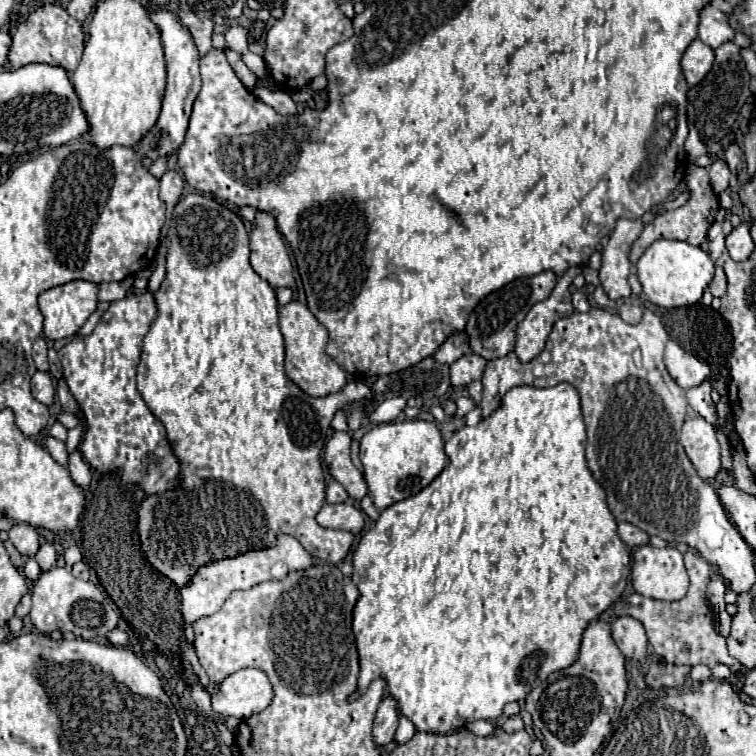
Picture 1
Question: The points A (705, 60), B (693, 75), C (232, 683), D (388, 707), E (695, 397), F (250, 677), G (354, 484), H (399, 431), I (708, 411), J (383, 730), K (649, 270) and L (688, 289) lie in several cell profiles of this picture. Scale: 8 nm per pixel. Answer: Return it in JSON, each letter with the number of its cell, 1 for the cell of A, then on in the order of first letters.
{"A":1,"B":1,"C":2,"D":3,"E":4,"F":2,"G":5,"H":6,"I":4,"J":3,"K":7,"L":7}

